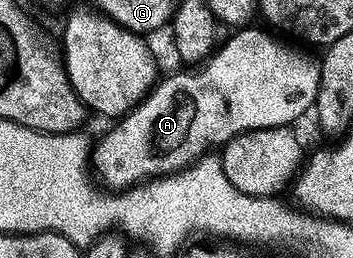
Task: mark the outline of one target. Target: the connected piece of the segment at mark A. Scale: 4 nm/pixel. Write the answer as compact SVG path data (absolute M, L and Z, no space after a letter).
M251 28L228 36L223 47L210 56L192 81L181 81L179 76L166 76L155 87L153 102L142 104L123 118L107 117L107 139L97 151L95 181L101 189L121 189L129 193L141 191L149 185L169 181L171 171L189 159L216 159L219 148L228 135L249 133L259 129L281 129L304 118L313 108L320 87L320 62L314 57L267 33L264 28Z

